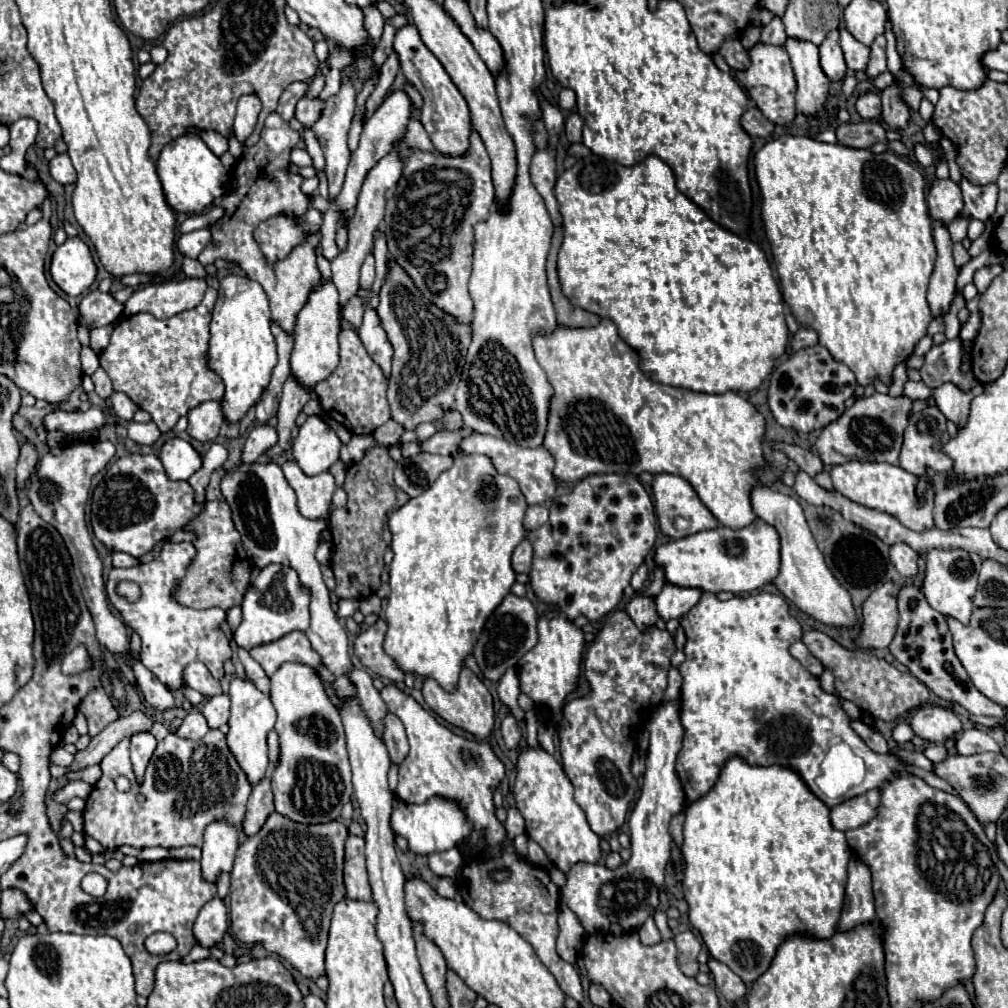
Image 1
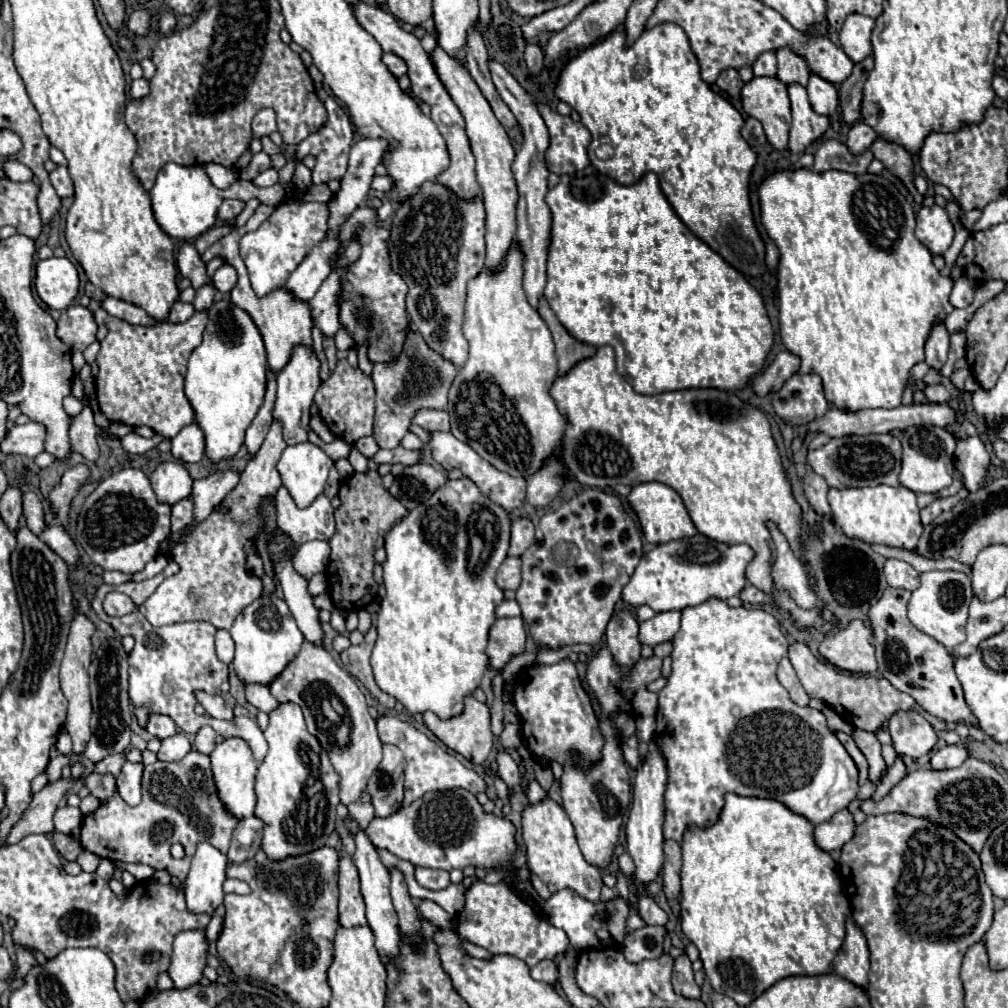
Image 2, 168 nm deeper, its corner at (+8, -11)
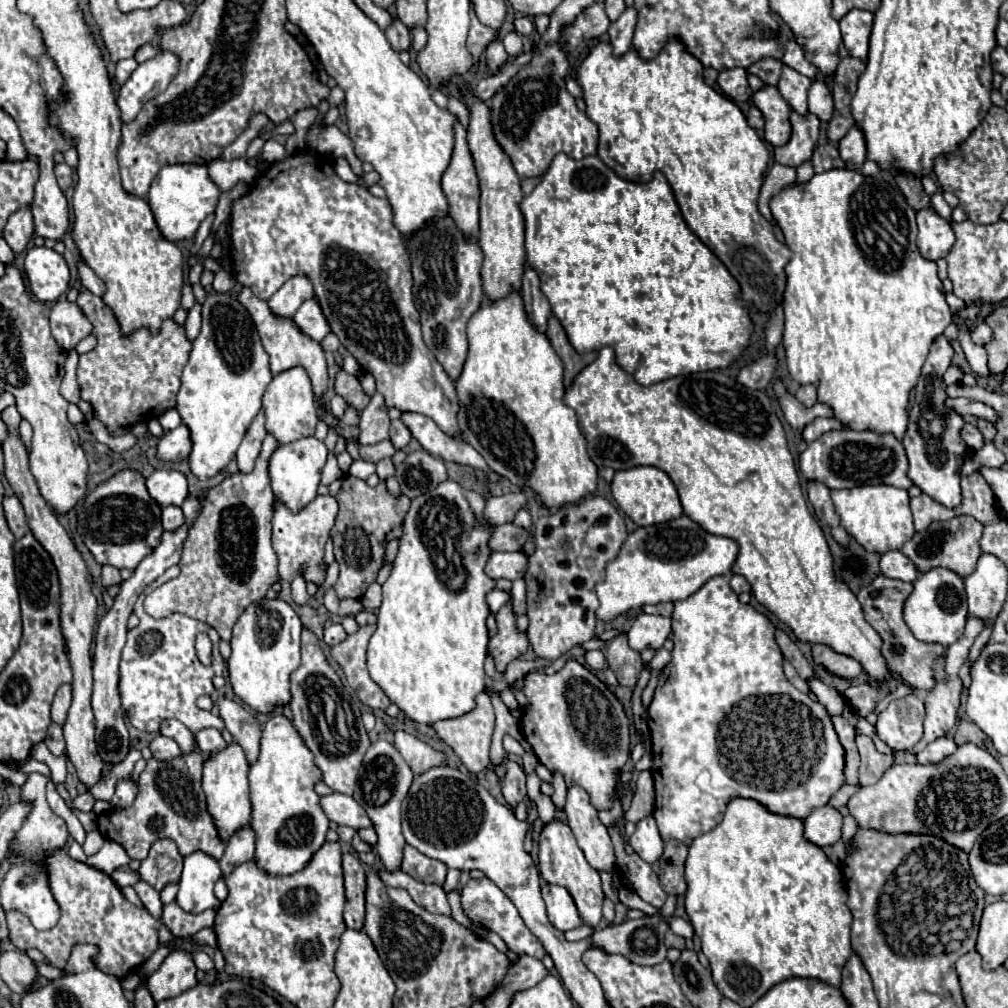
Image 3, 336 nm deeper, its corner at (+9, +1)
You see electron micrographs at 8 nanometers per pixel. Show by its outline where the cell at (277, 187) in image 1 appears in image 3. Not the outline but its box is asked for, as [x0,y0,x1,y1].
[237,286,329,396]

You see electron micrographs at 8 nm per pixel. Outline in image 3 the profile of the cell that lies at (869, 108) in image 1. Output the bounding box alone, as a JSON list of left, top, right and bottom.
[839,126,867,170]

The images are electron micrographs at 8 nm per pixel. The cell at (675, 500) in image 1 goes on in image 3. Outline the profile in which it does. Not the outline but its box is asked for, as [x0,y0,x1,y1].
[611,466,683,526]

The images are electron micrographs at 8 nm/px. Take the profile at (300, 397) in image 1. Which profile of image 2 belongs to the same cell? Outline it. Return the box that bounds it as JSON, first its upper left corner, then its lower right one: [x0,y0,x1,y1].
[140,422,286,630]

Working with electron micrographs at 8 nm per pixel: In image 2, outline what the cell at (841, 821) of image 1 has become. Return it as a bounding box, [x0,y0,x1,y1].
[814,810,854,852]

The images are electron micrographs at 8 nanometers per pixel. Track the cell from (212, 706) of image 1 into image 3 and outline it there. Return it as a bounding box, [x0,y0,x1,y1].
[195,728,227,756]

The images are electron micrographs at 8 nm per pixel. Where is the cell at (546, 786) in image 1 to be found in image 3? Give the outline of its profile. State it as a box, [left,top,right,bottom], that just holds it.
[537,818,605,928]

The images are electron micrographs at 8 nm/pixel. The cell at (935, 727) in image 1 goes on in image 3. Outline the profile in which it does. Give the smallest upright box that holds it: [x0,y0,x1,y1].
[875,694,925,750]

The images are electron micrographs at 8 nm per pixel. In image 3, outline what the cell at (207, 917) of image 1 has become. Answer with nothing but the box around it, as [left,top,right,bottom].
[147,950,197,1002]

